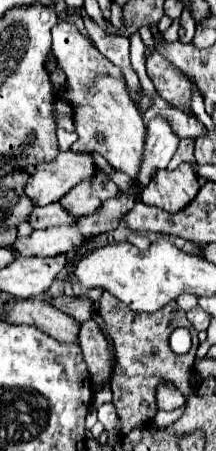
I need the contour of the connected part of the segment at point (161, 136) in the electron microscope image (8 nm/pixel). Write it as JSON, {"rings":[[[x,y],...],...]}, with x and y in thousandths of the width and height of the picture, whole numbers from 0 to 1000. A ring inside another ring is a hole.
{"rings":[[[731,255],[685,273],[685,313],[676,313],[639,415],[676,410],[694,401],[694,388],[713,388],[731,375],[759,375],[778,366],[796,339],[815,339],[824,317],[833,304],[806,295],[796,273],[778,264]]]}

